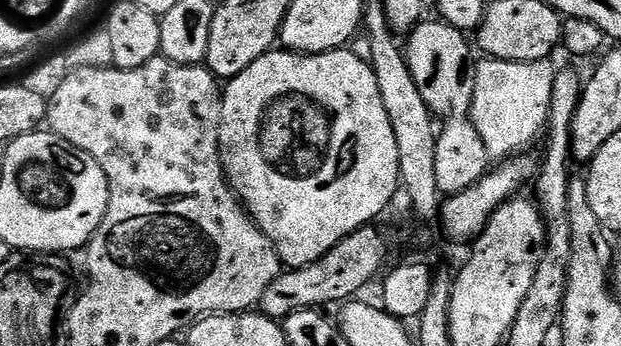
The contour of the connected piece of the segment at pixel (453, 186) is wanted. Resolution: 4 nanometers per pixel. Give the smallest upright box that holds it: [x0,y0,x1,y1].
[404,19,491,194]

